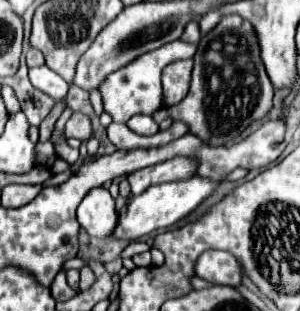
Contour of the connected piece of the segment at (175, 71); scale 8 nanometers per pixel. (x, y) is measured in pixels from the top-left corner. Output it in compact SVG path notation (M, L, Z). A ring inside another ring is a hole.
M182 59L164 67L162 87L164 87L164 99L168 107L180 103L180 99L184 99L184 95L188 93L192 65L194 65L192 59Z

